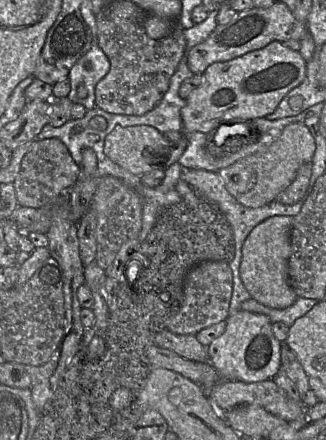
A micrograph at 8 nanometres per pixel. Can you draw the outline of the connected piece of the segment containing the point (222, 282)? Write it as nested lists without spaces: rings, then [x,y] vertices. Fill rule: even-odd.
[[[202,261],[186,274],[183,285],[184,301],[179,312],[166,322],[166,329],[179,335],[195,335],[229,316],[233,293],[233,273],[224,261]]]

